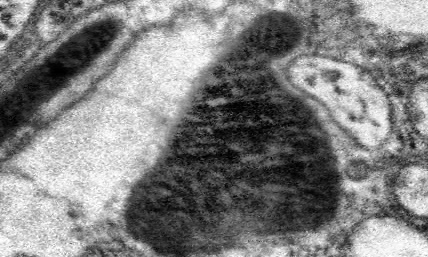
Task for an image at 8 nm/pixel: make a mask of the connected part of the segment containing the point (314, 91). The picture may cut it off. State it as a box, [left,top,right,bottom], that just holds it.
[288,55,394,151]

